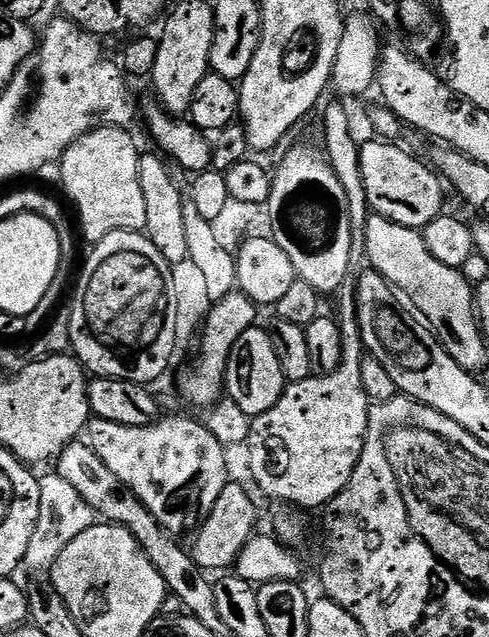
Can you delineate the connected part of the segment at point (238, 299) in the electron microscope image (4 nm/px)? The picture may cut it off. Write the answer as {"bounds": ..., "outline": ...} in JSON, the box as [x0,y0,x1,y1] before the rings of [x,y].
{"bounds":[177,290,259,410],"outline":[[[239,290],[227,294],[208,309],[208,315],[199,332],[201,345],[197,348],[197,361],[194,362],[193,368],[187,369],[177,380],[177,388],[181,391],[182,398],[191,407],[209,410],[221,400],[225,392],[225,371],[231,350],[235,346],[235,342],[239,342],[239,338],[243,338],[246,330],[258,323],[257,312],[259,312],[258,305]]]}

